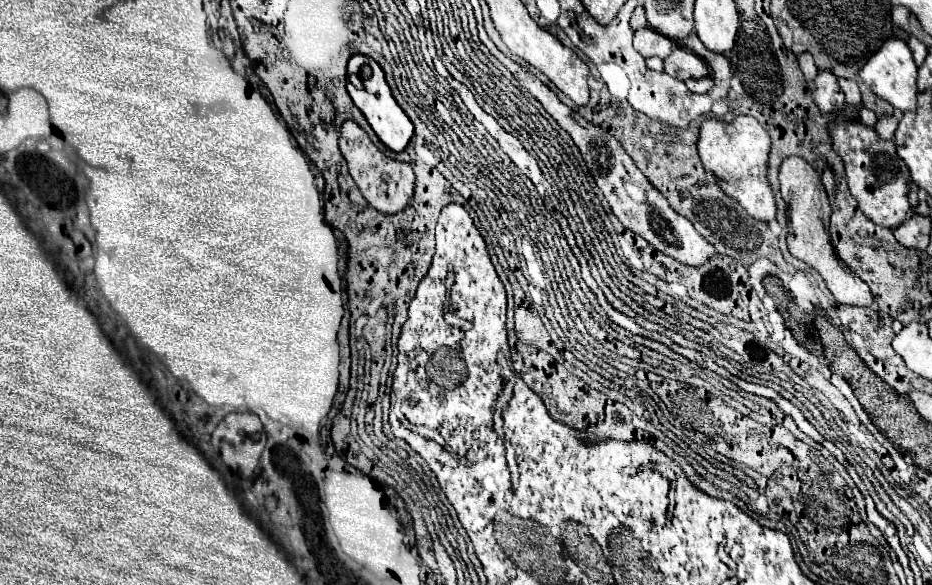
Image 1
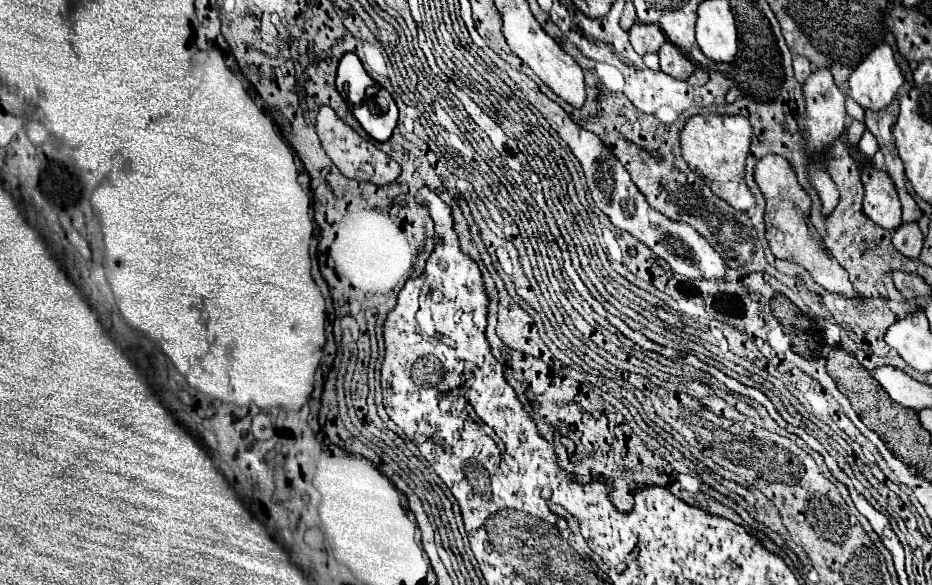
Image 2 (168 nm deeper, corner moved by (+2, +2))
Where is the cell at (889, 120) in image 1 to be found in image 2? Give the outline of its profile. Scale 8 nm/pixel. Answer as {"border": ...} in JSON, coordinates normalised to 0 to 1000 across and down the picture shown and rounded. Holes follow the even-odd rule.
{"border":[[[928,221],[926,234],[924,234],[924,241],[922,241],[922,262],[928,265],[928,268],[937,268],[941,258],[943,258],[943,248],[941,248],[939,231],[937,231],[932,221]]]}

